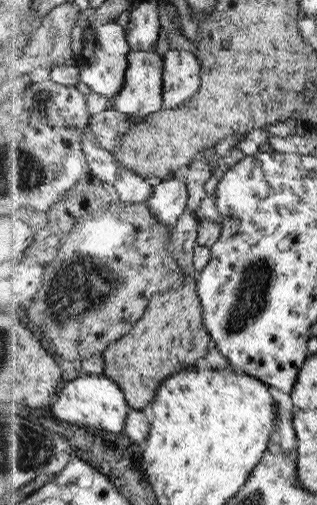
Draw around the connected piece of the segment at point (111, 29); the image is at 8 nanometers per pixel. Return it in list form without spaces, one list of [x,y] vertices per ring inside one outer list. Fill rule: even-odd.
[[[108,23],[95,27],[96,35],[92,43],[86,43],[84,55],[82,55],[81,76],[92,91],[106,96],[111,103],[120,91],[124,90],[127,81],[127,72],[131,67],[130,57],[133,48],[129,42],[127,27],[120,23]]]

